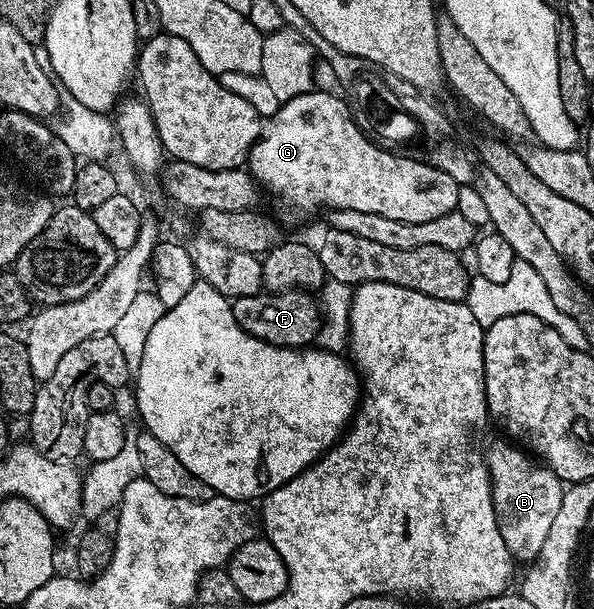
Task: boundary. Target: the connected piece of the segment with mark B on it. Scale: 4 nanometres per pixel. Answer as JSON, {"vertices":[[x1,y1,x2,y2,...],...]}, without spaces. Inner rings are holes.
{"vertices":[[493,441,489,449,484,450,485,466,493,488,495,519,499,523,499,535,503,535,503,543,507,543,514,558,536,558,559,511,563,482,540,460,509,441]]}

